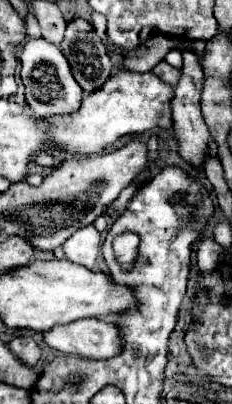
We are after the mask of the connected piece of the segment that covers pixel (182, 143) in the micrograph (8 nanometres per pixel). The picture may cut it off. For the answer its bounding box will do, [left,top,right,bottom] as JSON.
[171,52,209,166]

